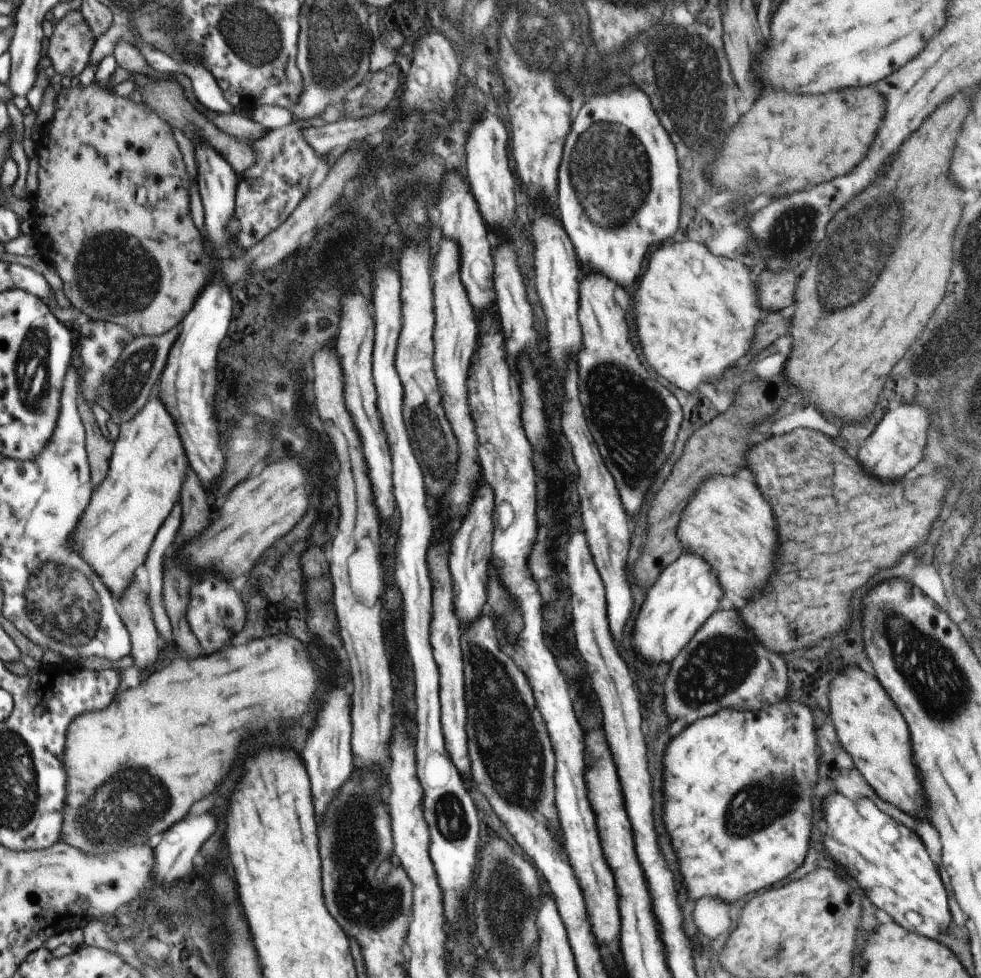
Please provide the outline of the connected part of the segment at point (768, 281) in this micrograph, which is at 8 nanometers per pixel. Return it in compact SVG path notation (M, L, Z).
M793 271L758 272L755 285L760 306L772 312L787 310L795 302L798 281L798 276L795 276Z

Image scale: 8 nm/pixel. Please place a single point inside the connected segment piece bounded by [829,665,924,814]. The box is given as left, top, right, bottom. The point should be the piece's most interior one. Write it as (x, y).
(868, 726)

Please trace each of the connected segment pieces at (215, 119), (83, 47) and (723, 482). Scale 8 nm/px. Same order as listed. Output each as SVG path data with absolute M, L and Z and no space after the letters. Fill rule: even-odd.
M198 103L197 110L209 121L212 121L222 132L239 138L248 137L252 142L264 136L264 127L252 119L240 113L234 114L233 111L231 113L218 114L214 110L206 108L202 103Z
M77 3L72 4L72 12L59 15L49 38L48 56L60 76L79 77L89 65L91 50L95 43L90 25L83 17Z
M712 475L702 479L695 488L694 494L682 511L677 526L677 537L683 552L692 553L705 559L709 567L715 572L723 594L736 594L738 598L748 600L750 596L757 596L766 580L773 575L774 550L779 545L774 532L774 514L770 503L762 496L759 488L752 481L742 479L736 475Z

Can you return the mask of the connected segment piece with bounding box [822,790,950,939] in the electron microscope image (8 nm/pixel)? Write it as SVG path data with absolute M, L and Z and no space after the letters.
M836 790L823 802L827 833L822 842L826 840L828 856L844 866L874 906L887 912L903 929L931 939L942 936L950 924L948 894L922 840L894 822L870 797L855 801Z

